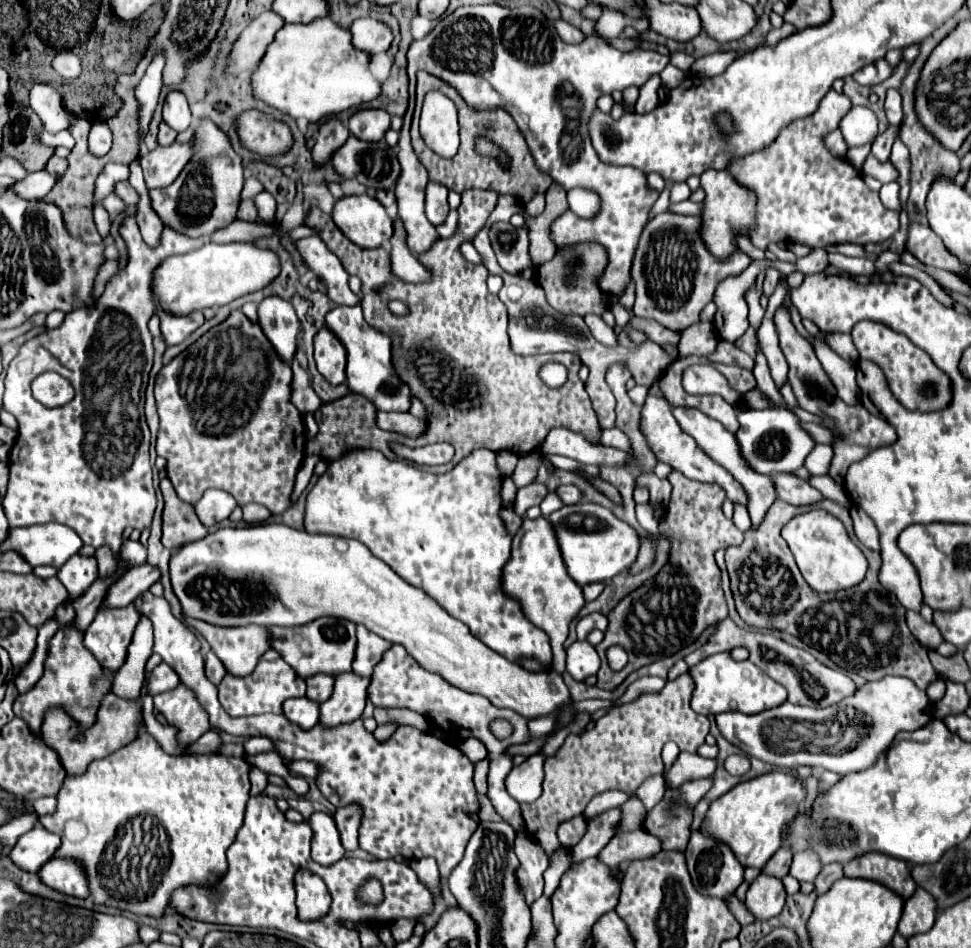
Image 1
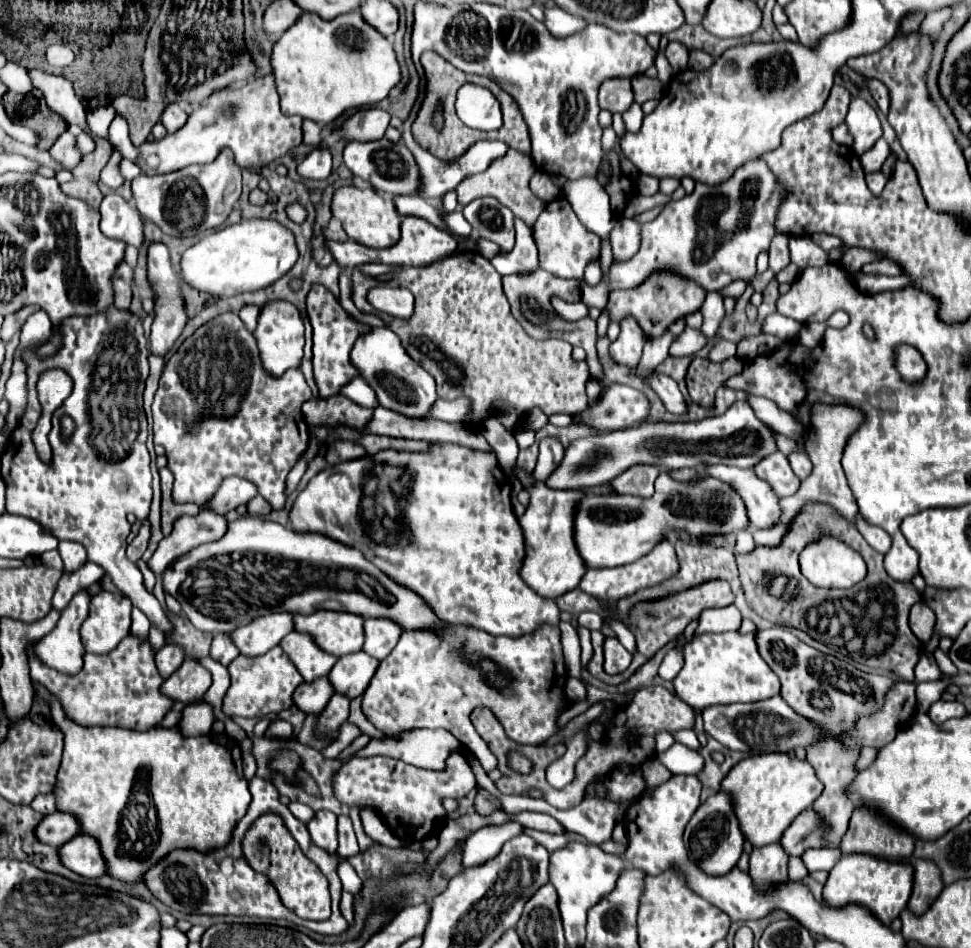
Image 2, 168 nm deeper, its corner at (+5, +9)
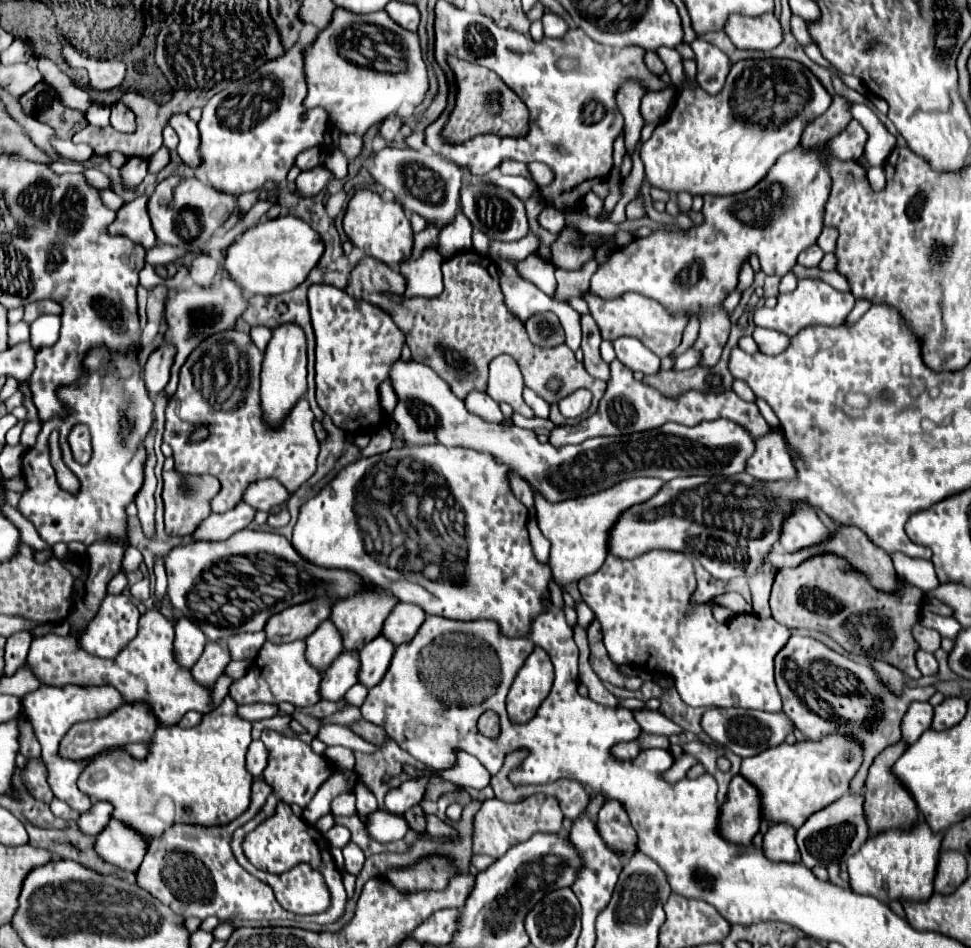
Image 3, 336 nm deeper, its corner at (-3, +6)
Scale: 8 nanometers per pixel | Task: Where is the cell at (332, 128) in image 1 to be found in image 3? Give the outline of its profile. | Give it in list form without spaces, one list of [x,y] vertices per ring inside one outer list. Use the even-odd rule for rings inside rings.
[[[317,165],[311,171],[299,173],[299,177],[297,177],[297,193],[303,195],[303,197],[317,195],[327,187],[329,181],[331,181],[331,173],[323,165]]]

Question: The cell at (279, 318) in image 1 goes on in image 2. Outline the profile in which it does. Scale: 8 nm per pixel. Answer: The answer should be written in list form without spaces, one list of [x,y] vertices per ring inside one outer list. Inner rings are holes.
[[[271,302],[267,304],[261,314],[259,314],[259,324],[255,330],[255,340],[259,346],[259,356],[261,364],[267,374],[273,378],[283,376],[289,368],[299,368],[301,358],[303,358],[303,322],[299,316],[299,310],[291,306],[291,302]]]

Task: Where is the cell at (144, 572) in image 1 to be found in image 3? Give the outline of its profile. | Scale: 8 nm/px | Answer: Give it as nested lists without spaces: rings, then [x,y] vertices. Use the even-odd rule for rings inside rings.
[[[247,503],[235,505],[235,509],[229,509],[227,513],[211,513],[199,529],[195,529],[193,539],[197,541],[225,541],[239,529],[249,527],[249,523],[255,517],[255,509]]]

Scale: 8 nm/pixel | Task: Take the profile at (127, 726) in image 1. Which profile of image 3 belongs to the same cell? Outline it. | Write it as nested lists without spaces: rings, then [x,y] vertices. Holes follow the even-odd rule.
[[[155,609],[141,615],[137,637],[115,659],[89,655],[75,643],[71,635],[43,635],[31,641],[27,665],[43,685],[113,685],[119,689],[119,693],[123,693],[123,705],[145,703],[155,713],[161,727],[177,725],[179,719],[191,709],[199,713],[211,711],[211,691],[195,683],[189,669],[183,669],[175,663],[173,623]]]

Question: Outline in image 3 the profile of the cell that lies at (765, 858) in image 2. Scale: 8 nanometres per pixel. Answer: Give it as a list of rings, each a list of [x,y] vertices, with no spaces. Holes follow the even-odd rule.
[[[773,825],[763,837],[763,853],[773,861],[799,863],[799,849],[795,849],[795,829],[789,825]]]

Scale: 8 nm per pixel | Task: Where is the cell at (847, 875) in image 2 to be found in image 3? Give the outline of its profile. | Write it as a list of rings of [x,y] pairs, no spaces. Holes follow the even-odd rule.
[[[925,823],[915,825],[911,831],[889,829],[869,837],[863,847],[847,859],[849,885],[855,893],[873,893],[879,901],[927,901],[933,895],[933,877],[939,857],[943,833],[933,833]]]

